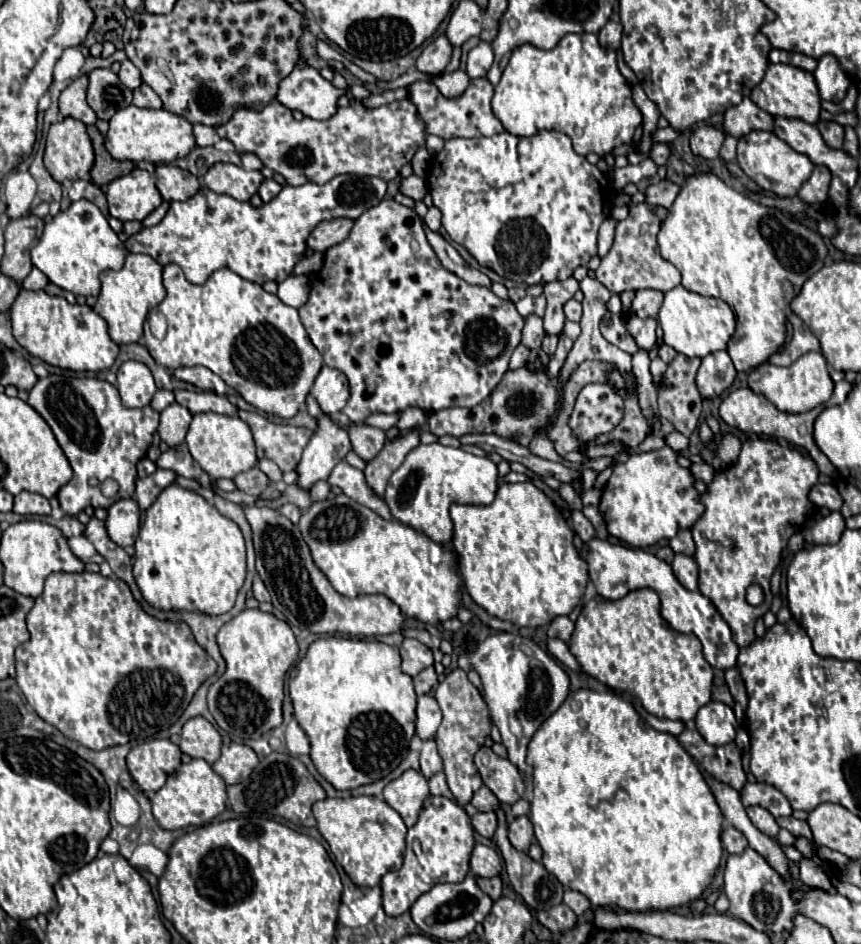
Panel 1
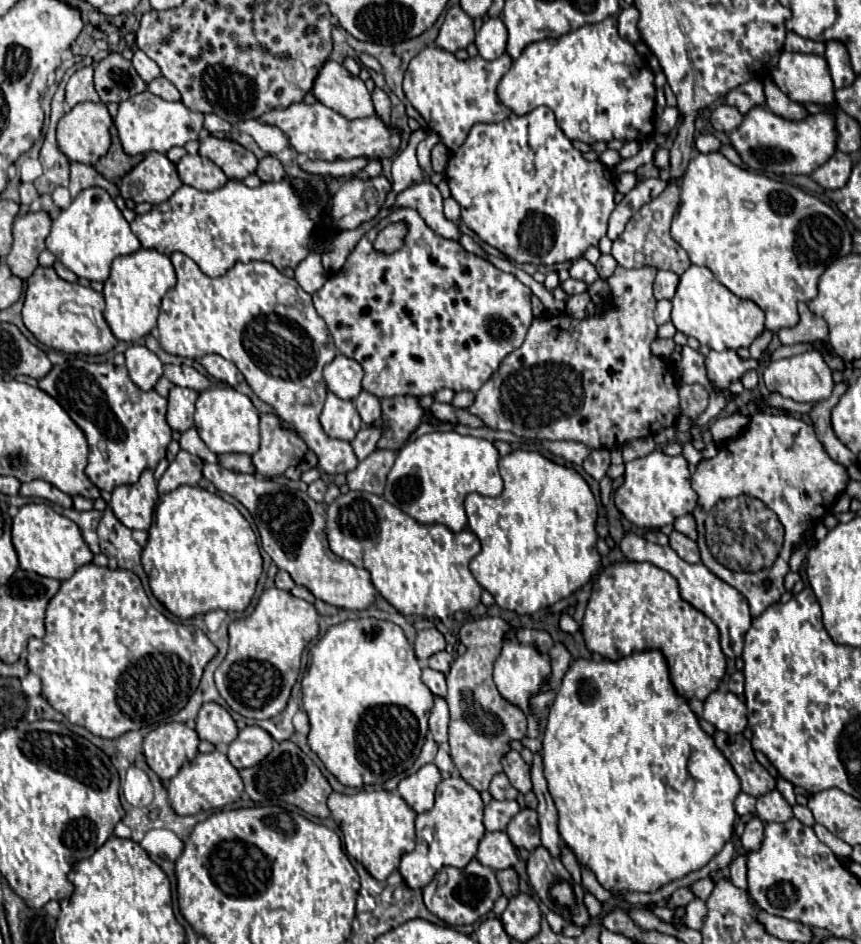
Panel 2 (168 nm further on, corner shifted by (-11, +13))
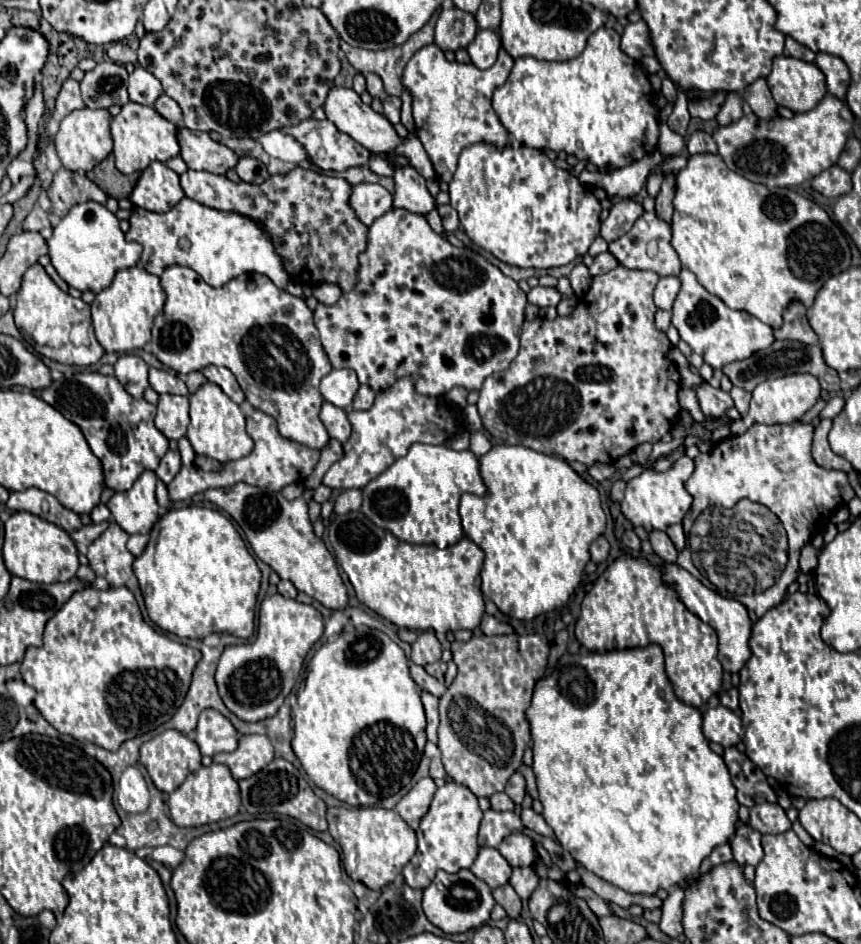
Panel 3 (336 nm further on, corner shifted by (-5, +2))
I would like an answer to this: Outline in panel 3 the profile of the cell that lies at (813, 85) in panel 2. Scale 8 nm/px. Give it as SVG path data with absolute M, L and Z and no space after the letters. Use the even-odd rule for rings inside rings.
M777 56L767 76L773 100L791 112L807 112L815 108L827 94L823 72L805 60Z

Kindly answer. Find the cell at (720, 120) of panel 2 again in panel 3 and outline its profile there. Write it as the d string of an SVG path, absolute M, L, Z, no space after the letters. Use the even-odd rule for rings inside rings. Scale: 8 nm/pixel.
M727 92L727 100L721 106L717 114L717 122L721 126L727 126L731 122L737 122L743 116L743 98L739 92Z

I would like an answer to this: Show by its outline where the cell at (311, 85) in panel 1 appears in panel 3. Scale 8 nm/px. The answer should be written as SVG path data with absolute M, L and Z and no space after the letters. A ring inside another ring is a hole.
M333 86L327 94L327 100L325 100L325 114L327 118L345 134L349 134L355 142L359 142L361 146L365 146L369 152L375 152L375 154L397 154L397 156L405 156L411 166L423 176L423 178L435 178L435 170L433 170L433 164L423 148L423 144L419 142L419 138L415 136L415 132L409 132L405 138L401 138L393 124L383 116L383 114L377 114L375 110L371 110L371 106L363 104L359 94L351 88L339 88L339 86Z

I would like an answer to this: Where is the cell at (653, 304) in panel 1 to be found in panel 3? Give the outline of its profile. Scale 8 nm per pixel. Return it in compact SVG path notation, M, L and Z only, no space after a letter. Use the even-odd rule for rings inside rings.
M663 276L655 288L655 304L661 310L671 310L673 300L681 288L681 282L677 276Z

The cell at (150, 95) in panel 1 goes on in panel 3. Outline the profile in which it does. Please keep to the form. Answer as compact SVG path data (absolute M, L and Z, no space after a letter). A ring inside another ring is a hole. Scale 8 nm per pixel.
M163 94L157 102L155 102L155 106L153 106L163 118L167 118L169 122L173 122L173 124L183 124L183 112L181 112L181 108L179 108L179 104L173 100L173 98L169 98L167 94Z

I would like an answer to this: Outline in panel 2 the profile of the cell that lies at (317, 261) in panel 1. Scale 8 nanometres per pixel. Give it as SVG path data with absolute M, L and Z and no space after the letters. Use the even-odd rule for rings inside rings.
M417 129L415 133L411 133L409 145L405 151L401 151L397 155L397 159L393 161L393 189L389 191L387 199L383 201L381 209L387 209L393 205L393 197L397 197L397 193L401 193L401 189L409 189L409 185L415 185L417 181L423 181L423 169L417 163L417 155L415 155L415 147L419 141L423 141L427 137L427 133L423 129Z

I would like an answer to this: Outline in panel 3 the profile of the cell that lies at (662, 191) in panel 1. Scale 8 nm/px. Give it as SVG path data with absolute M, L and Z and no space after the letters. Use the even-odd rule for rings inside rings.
M619 200L617 204L613 204L613 208L609 210L607 220L601 224L601 236L607 242L617 240L619 236L623 236L625 232L631 230L631 226L635 224L635 220L643 214L641 204L637 204L635 200Z

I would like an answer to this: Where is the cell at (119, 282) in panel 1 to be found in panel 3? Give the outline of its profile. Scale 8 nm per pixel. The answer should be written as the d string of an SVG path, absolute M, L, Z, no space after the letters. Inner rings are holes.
M135 266L117 272L113 284L99 292L91 304L93 330L105 352L131 352L143 348L151 340L151 328L155 316L163 310L165 292L157 276L145 268Z

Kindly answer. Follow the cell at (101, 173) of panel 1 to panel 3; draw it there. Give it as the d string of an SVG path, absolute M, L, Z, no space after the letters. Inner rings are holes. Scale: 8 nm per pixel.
M109 154L101 164L97 164L93 168L93 174L95 176L89 176L107 196L115 198L115 200L121 200L121 198L129 198L141 172L135 172L133 176L125 176L121 174L117 168L115 168L115 160L113 156Z

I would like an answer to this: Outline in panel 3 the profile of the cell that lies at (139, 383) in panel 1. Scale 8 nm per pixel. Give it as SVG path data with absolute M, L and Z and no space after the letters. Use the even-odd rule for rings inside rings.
M121 354L113 364L113 368L115 368L115 378L123 384L123 388L131 396L143 398L143 392L149 386L147 382L149 366L135 354Z

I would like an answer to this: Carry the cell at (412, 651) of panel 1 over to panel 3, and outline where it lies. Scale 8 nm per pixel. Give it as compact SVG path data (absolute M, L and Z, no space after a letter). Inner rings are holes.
M423 632L417 636L417 640L413 642L413 650L411 650L411 662L425 666L429 662L437 662L441 660L441 642L437 640L435 632Z

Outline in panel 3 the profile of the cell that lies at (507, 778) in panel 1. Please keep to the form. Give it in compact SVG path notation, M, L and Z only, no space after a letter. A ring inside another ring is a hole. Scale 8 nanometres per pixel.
M515 772L515 774L509 778L509 782L507 782L507 786L505 786L505 794L507 794L517 806L523 802L523 796L525 796L525 778L523 778L521 772Z

